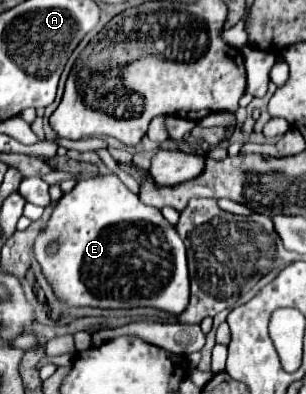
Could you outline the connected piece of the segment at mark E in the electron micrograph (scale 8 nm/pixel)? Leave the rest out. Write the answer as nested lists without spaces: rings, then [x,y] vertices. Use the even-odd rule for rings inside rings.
[[[98,175],[94,179],[78,181],[76,187],[56,205],[44,233],[36,239],[34,253],[58,299],[70,307],[156,307],[168,313],[182,313],[188,307],[190,277],[186,247],[178,231],[162,217],[158,209],[144,205],[138,195],[128,191],[116,175]],[[52,243],[56,243],[56,253],[48,251]]]

